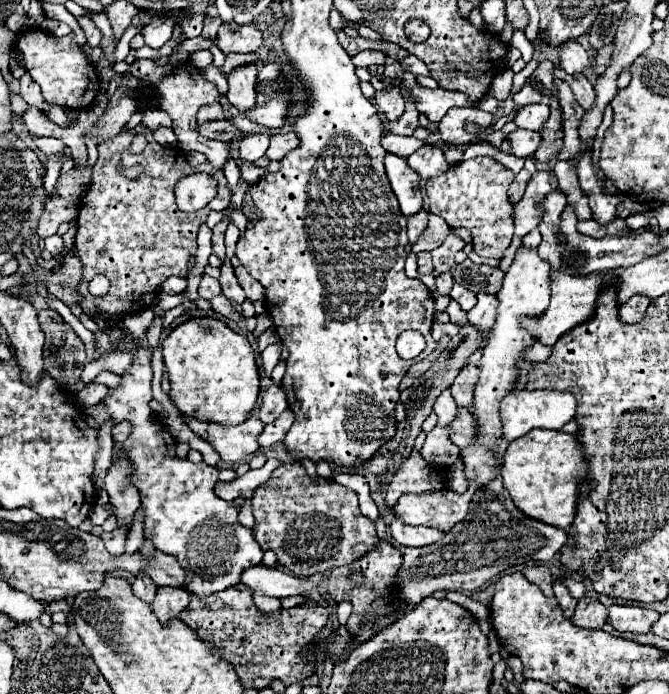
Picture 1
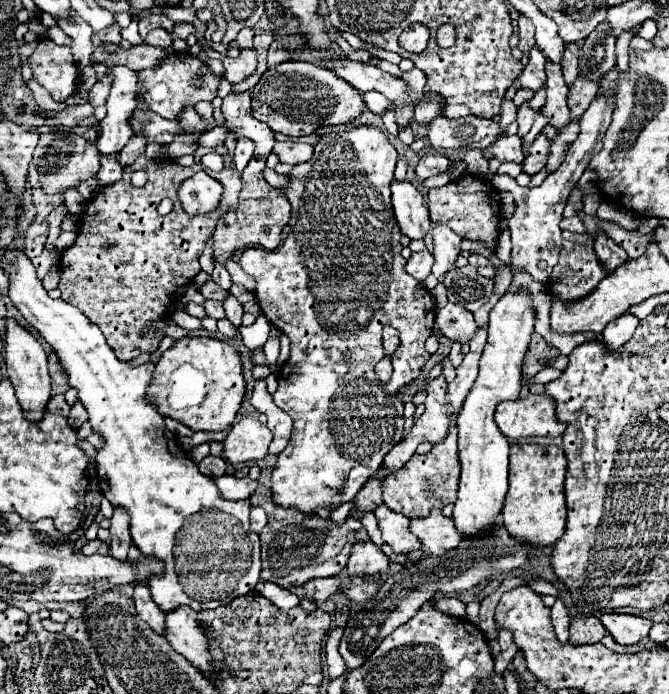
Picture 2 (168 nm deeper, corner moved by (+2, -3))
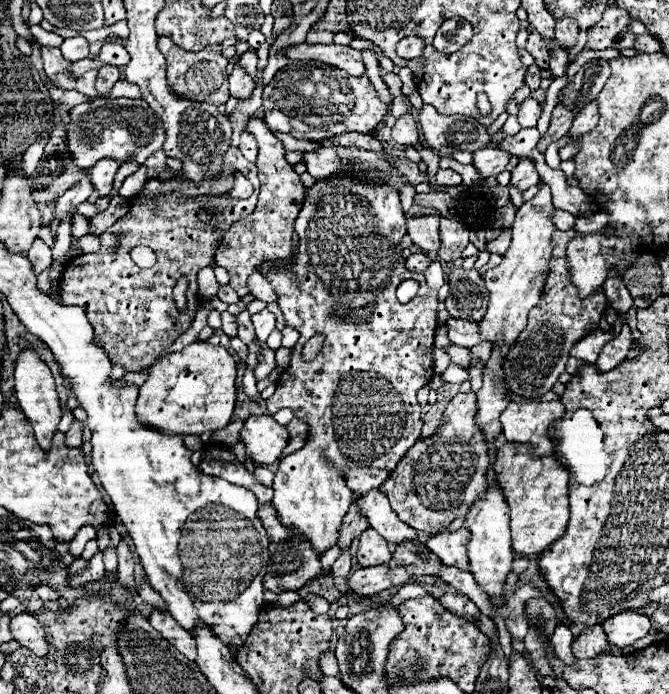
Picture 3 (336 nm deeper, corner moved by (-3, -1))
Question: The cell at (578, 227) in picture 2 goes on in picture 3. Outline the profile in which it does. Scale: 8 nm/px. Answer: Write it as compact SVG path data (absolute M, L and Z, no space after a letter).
M554 209L554 213L552 213L552 223L554 223L554 227L556 227L556 229L568 231L568 229L572 229L572 227L574 227L574 221L576 221L576 217L568 215L566 211Z

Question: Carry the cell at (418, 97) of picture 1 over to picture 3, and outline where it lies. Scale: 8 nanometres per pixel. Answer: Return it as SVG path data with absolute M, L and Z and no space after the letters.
M298 43L284 49L284 55L288 59L308 59L308 61L322 61L328 65L334 65L338 69L344 69L350 75L362 75L366 73L366 67L362 63L362 53L352 47L342 45L310 45L310 43Z

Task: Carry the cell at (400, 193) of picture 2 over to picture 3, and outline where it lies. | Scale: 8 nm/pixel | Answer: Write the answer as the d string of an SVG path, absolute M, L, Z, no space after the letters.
M438 215L428 217L414 217L408 219L408 235L412 237L412 243L420 247L426 253L436 253L440 249L438 239Z

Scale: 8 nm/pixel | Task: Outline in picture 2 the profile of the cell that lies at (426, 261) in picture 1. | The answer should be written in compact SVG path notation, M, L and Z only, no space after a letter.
M421 251L421 253L413 253L407 259L405 269L411 277L415 277L417 281L423 281L431 273L431 265L433 265L433 255L429 251Z

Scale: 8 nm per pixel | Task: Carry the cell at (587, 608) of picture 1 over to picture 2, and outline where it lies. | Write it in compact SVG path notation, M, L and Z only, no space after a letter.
M579 615L571 621L571 637L569 641L575 645L581 643L597 643L605 635L603 623L593 615Z

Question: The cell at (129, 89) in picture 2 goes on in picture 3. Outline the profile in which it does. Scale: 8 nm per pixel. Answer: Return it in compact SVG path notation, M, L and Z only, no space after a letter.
M100 159L90 169L90 177L92 177L92 183L98 191L98 197L108 197L110 195L112 181L114 181L114 175L116 175L118 167L120 167L120 163L114 161L114 159Z

